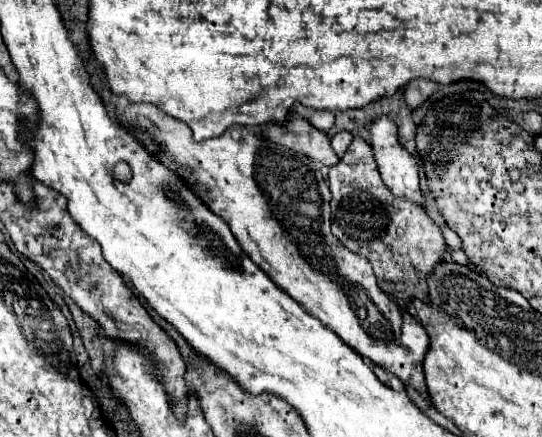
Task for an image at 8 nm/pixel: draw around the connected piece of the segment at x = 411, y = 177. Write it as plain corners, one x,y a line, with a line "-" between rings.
381,116
371,126
371,146
375,152
375,160
379,164
379,172
387,188
395,198
405,198
415,202
417,206
423,206
423,192
419,184
419,168
413,154
409,154
399,142
397,142
397,124
389,116

